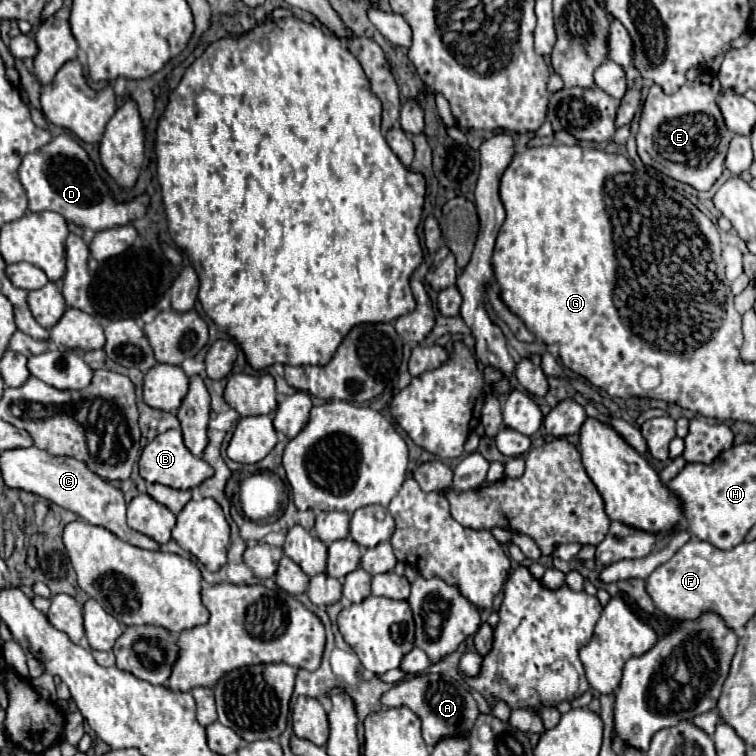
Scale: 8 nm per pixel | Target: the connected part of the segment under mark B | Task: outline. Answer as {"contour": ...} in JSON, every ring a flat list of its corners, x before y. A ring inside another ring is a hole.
{"contour":[[170,429,162,435,158,435,156,439,152,439,140,457,140,475,148,481,148,483,160,483,160,485,168,485,174,489,194,489,198,487,202,481,206,481,208,477,214,475,214,469,200,457,194,457,184,441,182,441,182,433,178,429]]}

